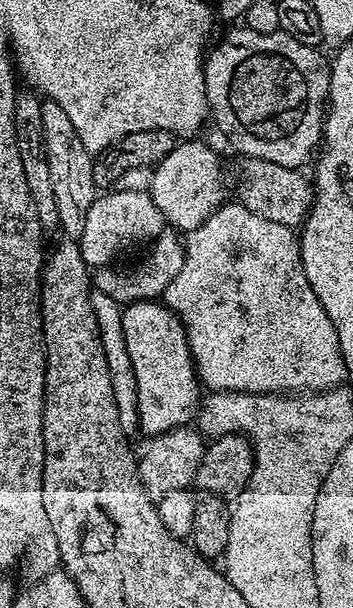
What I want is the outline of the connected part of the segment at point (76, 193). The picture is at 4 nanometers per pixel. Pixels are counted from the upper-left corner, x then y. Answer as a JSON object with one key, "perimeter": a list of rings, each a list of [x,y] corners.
{"perimeter":[[[48,100],[42,105],[44,121],[44,143],[46,156],[50,160],[50,174],[56,178],[54,194],[58,200],[60,212],[59,229],[69,238],[79,239],[86,220],[86,212],[90,212],[90,204],[98,197],[98,187],[94,180],[94,158],[86,145],[81,131],[66,116],[66,112],[56,101]]]}

